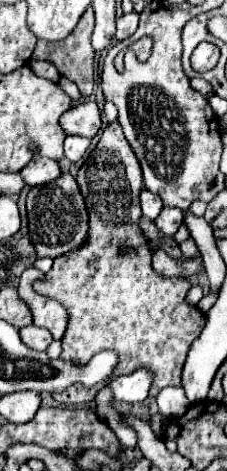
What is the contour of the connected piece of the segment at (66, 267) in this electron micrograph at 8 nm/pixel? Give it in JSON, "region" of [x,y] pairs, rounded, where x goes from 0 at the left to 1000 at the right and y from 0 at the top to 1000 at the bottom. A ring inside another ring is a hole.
{"region":[[[520,257],[485,261],[458,274],[423,316],[388,329],[388,338],[352,355],[335,384],[388,444],[396,503],[379,503],[379,520],[361,520],[361,529],[326,529],[326,537],[282,537],[273,546],[247,546],[229,571],[194,584],[194,592],[150,601],[150,614],[203,631],[247,635],[300,660],[308,682],[273,715],[282,762],[379,771],[414,749],[493,741],[529,758],[520,792],[573,796],[617,779],[661,783],[670,792],[661,843],[687,843],[705,826],[740,817],[767,817],[767,822],[793,817],[819,749],[846,724],[872,715],[872,707],[890,707],[890,690],[907,690],[907,673],[872,652],[846,652],[819,643],[819,622],[846,609],[819,592],[705,588],[705,580],[678,580],[661,563],[678,529],[661,524],[661,512],[617,486],[626,448],[617,448],[608,418],[617,418],[617,406],[634,401],[626,359]]]}

